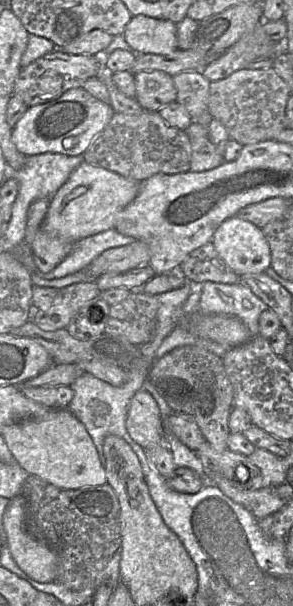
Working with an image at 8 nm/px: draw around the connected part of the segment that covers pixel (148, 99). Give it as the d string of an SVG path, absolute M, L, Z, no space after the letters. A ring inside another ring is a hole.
M143 71L134 74L136 85L135 99L148 111L159 111L175 102L177 97L173 76L162 71Z

